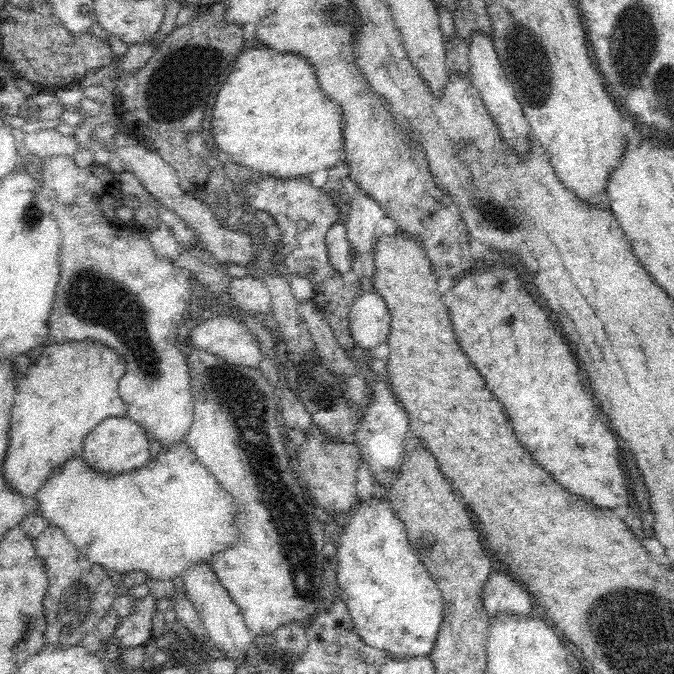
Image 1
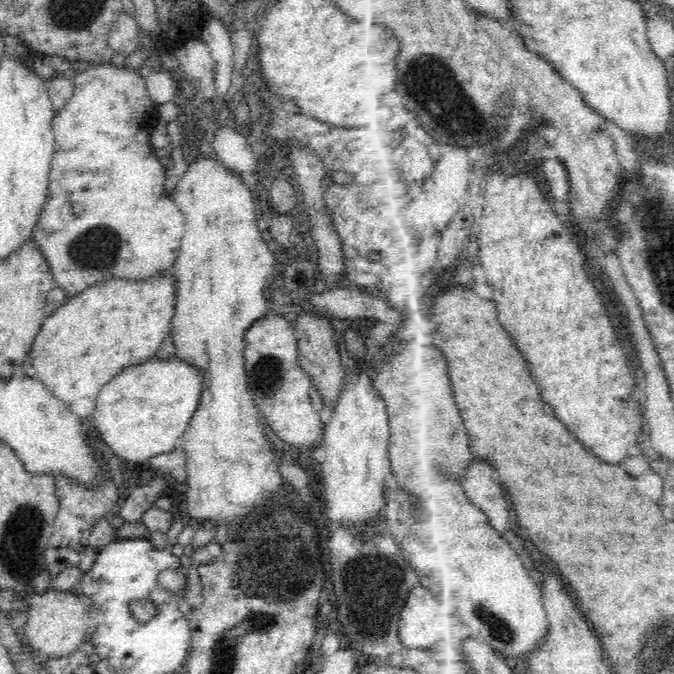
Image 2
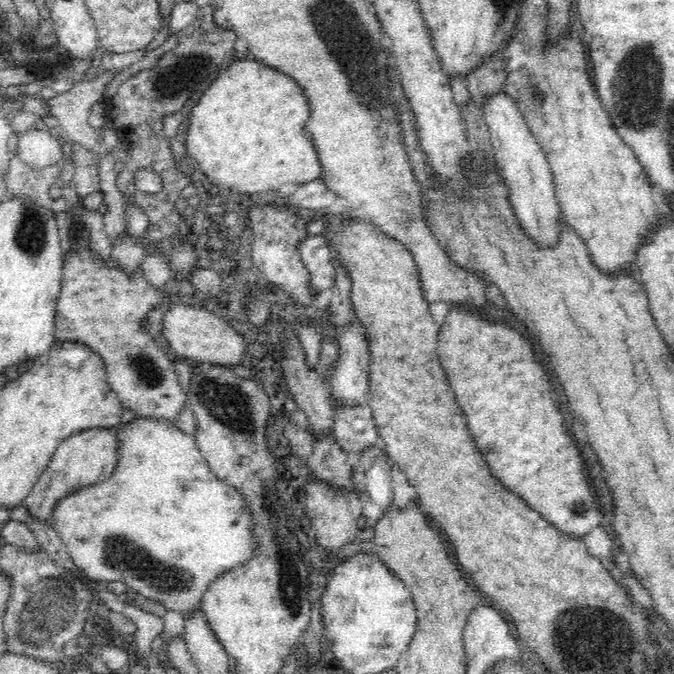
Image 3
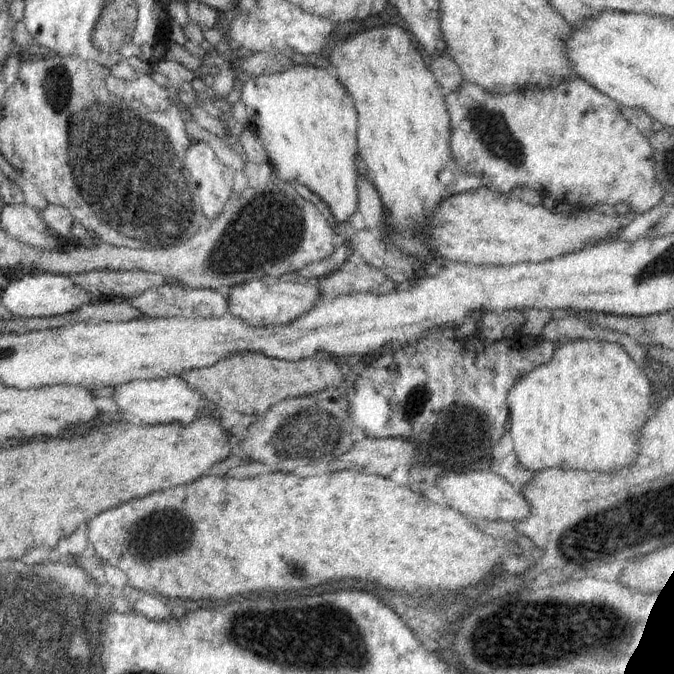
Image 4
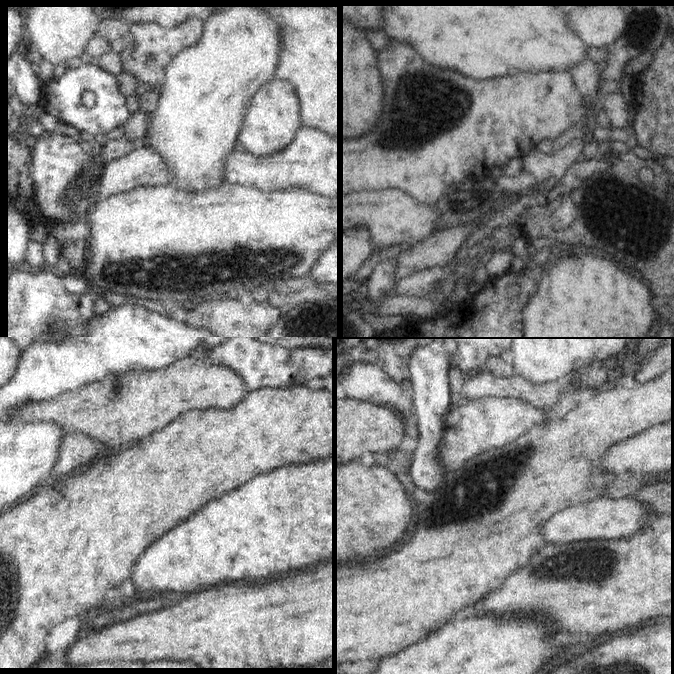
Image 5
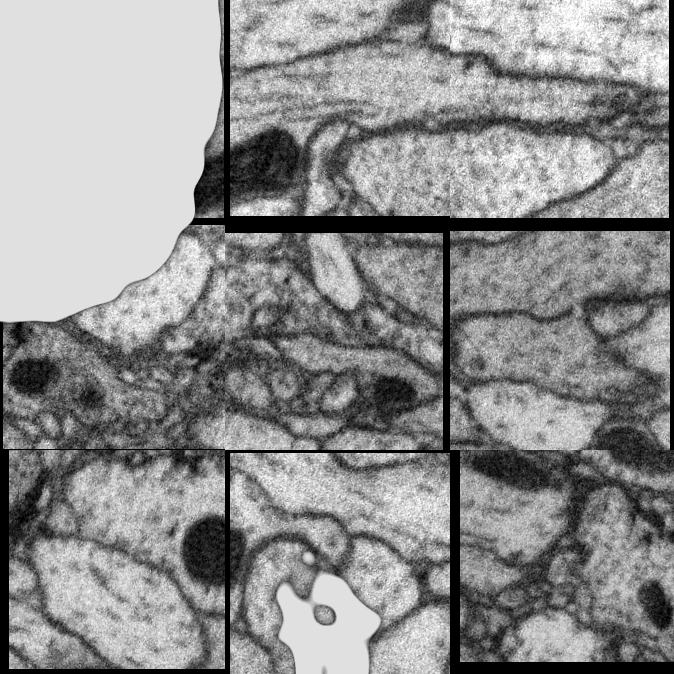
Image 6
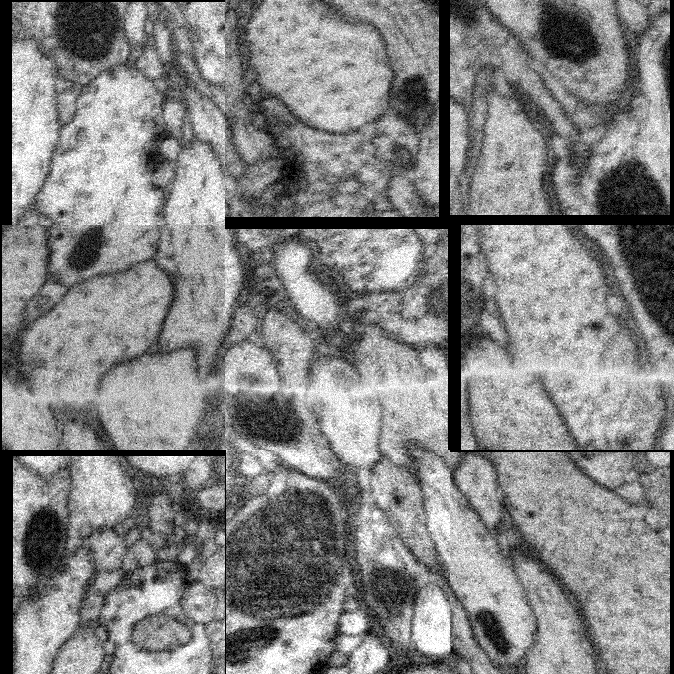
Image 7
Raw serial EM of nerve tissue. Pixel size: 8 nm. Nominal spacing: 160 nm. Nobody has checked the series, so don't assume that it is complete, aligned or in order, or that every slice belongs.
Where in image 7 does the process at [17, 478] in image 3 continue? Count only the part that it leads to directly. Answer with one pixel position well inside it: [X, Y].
[104, 320]

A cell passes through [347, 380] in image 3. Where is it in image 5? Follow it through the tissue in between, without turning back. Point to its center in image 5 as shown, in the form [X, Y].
[368, 384]

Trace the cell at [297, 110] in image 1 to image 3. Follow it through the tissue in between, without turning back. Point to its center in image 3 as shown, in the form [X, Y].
[249, 133]

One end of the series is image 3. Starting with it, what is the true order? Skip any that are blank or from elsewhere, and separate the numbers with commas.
3, 1, 5, 6, 2, 7, 4

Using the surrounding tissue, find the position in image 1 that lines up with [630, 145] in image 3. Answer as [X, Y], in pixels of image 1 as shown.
[622, 123]

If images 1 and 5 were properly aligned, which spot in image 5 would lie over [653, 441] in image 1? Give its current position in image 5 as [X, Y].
[189, 619]

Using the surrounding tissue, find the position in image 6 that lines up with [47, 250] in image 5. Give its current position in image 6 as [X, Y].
[637, 522]

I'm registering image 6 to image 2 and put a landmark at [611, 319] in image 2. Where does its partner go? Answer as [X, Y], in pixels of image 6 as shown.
[479, 114]

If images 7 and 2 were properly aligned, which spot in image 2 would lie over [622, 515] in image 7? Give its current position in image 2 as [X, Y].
[629, 487]

